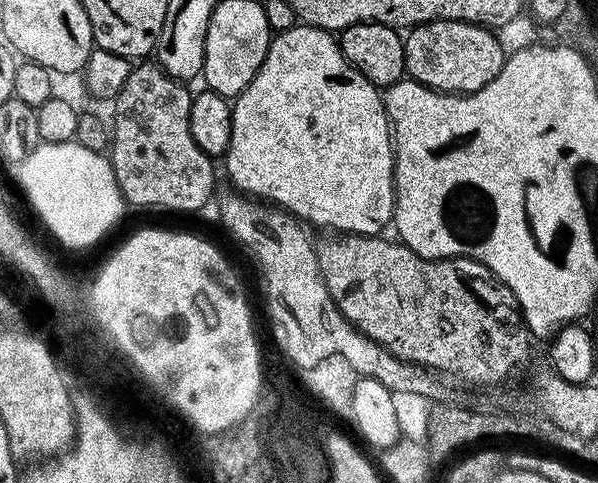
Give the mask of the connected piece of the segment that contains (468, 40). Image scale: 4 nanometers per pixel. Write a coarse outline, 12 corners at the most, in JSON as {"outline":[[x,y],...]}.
{"outline":[[464,20],[417,24],[406,75],[436,92],[481,90],[503,44]]}

